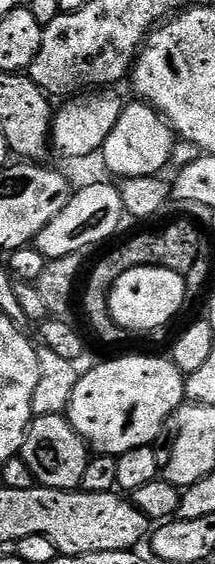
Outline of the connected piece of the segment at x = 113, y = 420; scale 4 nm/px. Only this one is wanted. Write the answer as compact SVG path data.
M123 355L120 359L107 359L104 363L96 365L92 371L84 370L77 381L77 389L73 389L73 397L69 401L66 409L66 417L73 425L73 429L77 429L77 433L88 445L92 452L101 455L114 455L116 457L129 453L129 449L141 449L142 447L152 446L156 442L159 434L162 431L162 426L165 425L167 418L174 416L179 408L184 406L183 398L183 381L184 374L176 369L174 362L170 358L158 359L155 355Z

